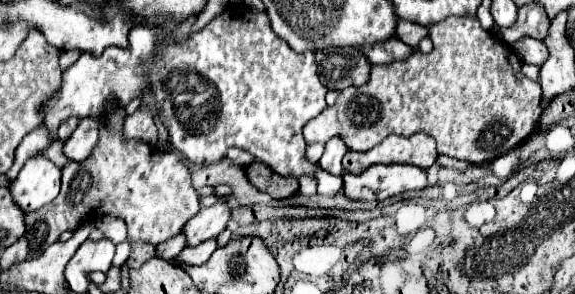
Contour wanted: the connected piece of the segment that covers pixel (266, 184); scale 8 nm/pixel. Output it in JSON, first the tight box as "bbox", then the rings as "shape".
{"bbox":[247,161,299,199],"shape":[[[255,161],[247,169],[247,179],[261,191],[269,193],[273,199],[287,199],[295,193],[299,193],[299,183],[293,177],[281,177],[273,173],[267,165]]]}

